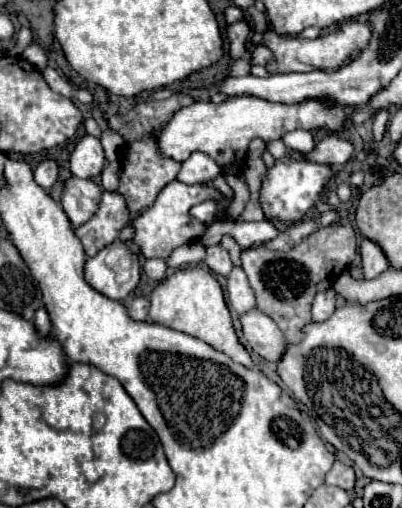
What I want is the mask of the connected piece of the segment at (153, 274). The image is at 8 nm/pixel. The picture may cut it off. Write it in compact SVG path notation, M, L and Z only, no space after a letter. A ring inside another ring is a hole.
M146 259L144 271L152 281L162 281L166 277L166 263L164 259Z

